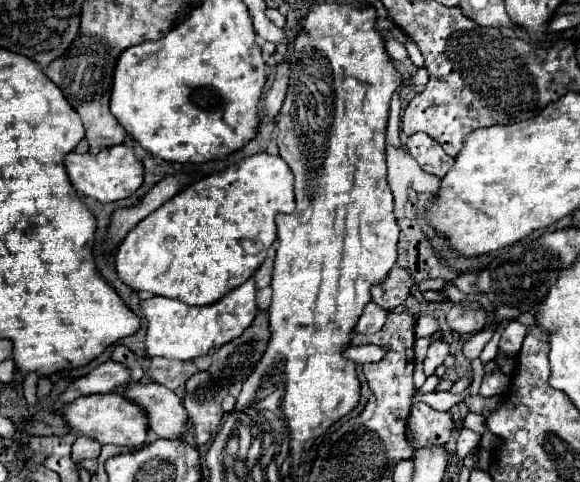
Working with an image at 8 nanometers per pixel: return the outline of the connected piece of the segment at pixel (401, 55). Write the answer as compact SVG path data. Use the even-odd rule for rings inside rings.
M390 37L390 39L388 39L388 43L386 43L386 51L388 51L388 55L390 55L394 61L402 63L402 65L404 65L404 67L410 71L410 75L414 75L416 67L414 67L414 65L412 65L412 61L408 59L406 47L404 47L400 41L396 41L394 37Z

